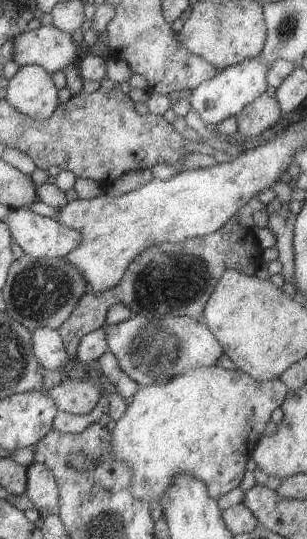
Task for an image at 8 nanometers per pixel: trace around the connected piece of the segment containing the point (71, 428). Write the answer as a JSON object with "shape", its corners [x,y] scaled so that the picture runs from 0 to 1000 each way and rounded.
{"shape":[[[326,731],[319,750],[313,750],[313,755],[300,757],[300,763],[287,764],[287,768],[241,770],[186,763],[173,776],[166,796],[189,798],[189,801],[202,801],[205,805],[261,805],[274,794],[287,792],[287,787],[319,783],[332,768],[352,764],[352,757],[355,748],[345,731]]]}

